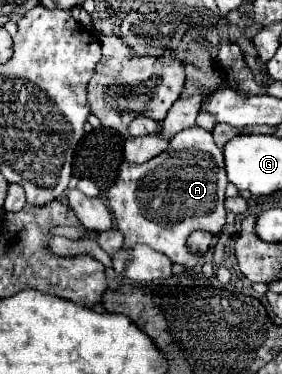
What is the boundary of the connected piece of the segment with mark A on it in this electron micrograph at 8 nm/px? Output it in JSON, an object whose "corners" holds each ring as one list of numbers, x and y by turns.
{"corners":[[189,127,189,129,183,129,181,133,177,133,177,137,171,139,169,147,163,153,159,153,157,157,153,157,141,165,123,161,117,181,103,193,103,197,115,215,117,229,121,229,125,235,127,247,149,245,151,249,167,255,173,263,179,263,179,265,191,269,191,267,203,263,205,257,191,255,185,241,197,229,209,231,211,235,221,233,221,229,227,221,227,211,223,207,225,185,227,185,227,173,225,173,225,163,223,163,223,149,219,149,215,145,209,131,205,131,201,127]]}

